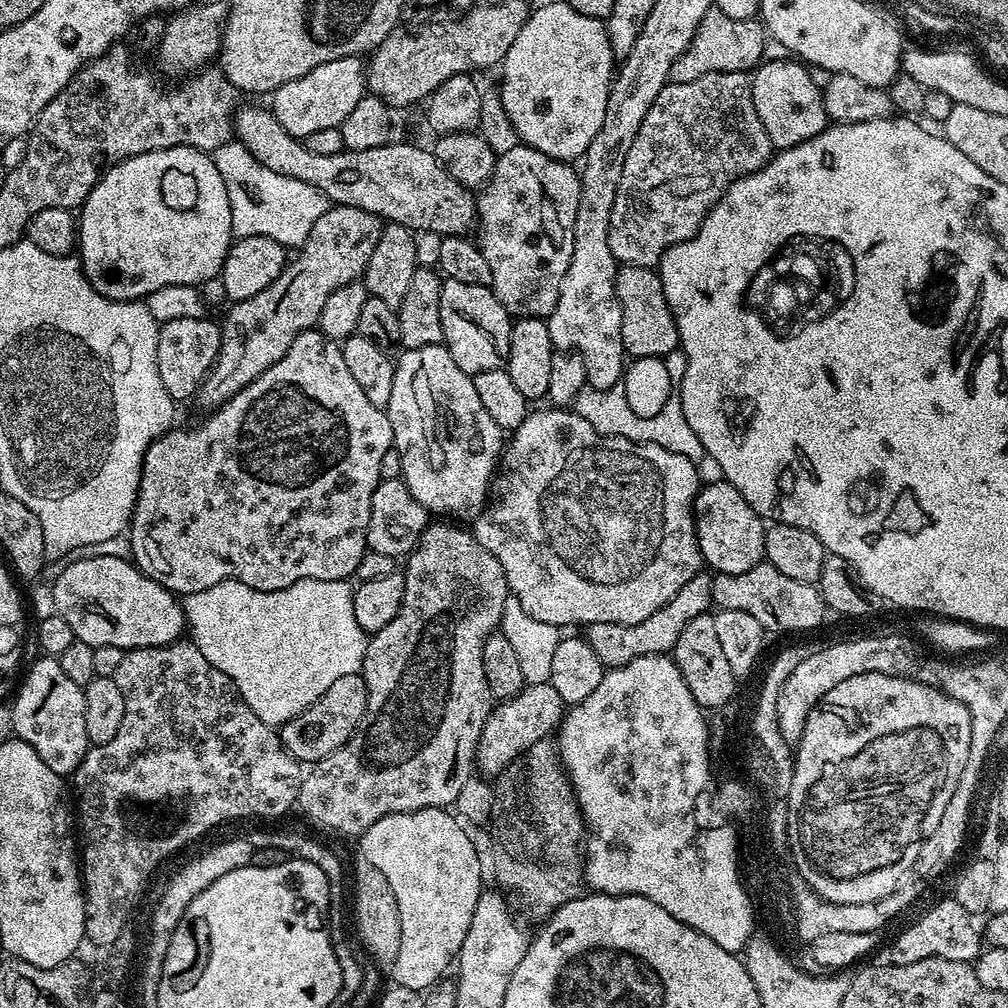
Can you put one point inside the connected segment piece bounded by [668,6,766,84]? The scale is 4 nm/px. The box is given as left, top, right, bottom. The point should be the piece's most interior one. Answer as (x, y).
(721, 44)

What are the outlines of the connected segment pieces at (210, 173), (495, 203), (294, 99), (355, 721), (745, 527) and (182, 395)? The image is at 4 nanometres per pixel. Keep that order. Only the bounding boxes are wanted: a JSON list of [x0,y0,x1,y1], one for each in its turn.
[[78,148,234,301],[476,143,580,318],[270,56,366,138],[278,672,368,766],[694,478,766,574],[156,318,221,402]]

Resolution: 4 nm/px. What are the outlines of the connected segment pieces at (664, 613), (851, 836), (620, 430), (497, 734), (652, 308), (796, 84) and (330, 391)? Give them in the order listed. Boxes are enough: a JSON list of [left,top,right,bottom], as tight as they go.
[[586,570,712,669],[792,674,971,904],[574,387,706,462],[475,684,566,778],[616,265,680,360],[750,59,830,150],[130,330,394,594]]

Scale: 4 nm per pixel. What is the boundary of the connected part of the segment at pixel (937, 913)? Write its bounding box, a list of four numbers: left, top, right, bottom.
[892,898,982,964]

